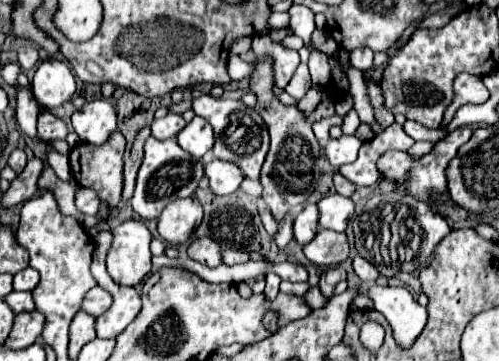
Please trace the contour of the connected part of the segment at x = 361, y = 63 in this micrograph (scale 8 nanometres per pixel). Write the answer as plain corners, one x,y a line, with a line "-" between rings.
357,47
357,49
353,49
351,51
351,63
357,69
361,69
361,71
369,69
371,63
373,63
373,51
369,47

